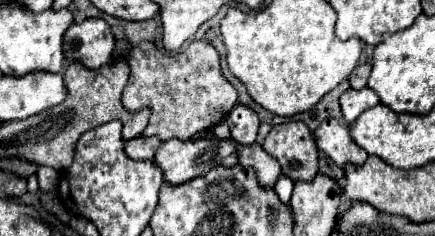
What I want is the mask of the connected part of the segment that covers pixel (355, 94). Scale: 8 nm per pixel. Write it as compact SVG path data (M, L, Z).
M350 88L340 96L340 108L342 108L342 114L348 120L348 124L352 124L364 110L368 110L376 104L380 104L380 100L378 100L376 92L370 88L360 88L360 90Z

